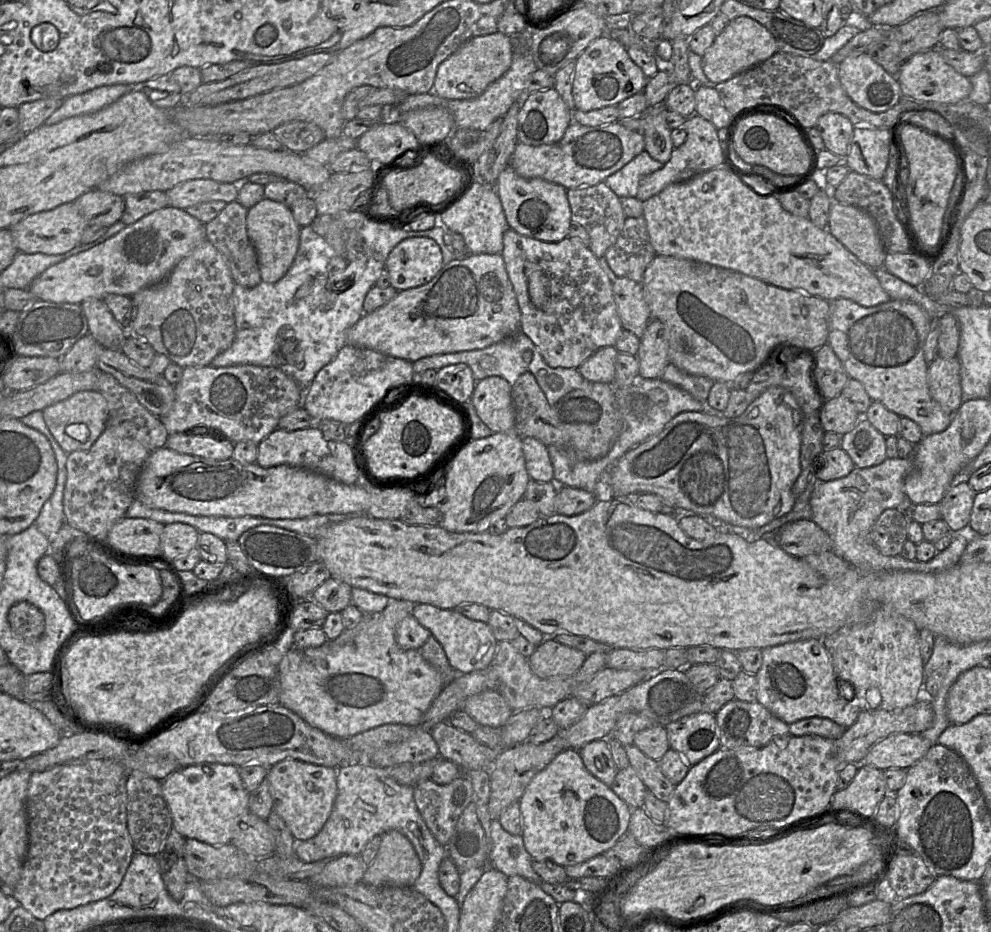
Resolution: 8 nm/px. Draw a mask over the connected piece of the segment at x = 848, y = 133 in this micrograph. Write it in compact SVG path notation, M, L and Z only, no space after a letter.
M834 112L822 115L815 127L825 144L825 148L845 158L848 154L855 126L848 117Z

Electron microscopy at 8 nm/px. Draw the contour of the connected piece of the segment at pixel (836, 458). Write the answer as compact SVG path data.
M841 448L823 451L814 461L815 474L819 482L843 478L855 468L850 456Z

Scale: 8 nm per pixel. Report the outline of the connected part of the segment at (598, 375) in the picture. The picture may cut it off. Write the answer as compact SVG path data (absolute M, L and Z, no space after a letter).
M605 347L589 357L579 368L579 373L588 382L612 384L615 379L618 350Z

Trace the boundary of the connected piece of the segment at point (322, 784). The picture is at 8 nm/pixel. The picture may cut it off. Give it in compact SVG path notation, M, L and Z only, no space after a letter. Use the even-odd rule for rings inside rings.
M286 759L268 768L267 782L274 801L274 812L285 822L297 841L316 836L328 820L337 797L337 769Z

